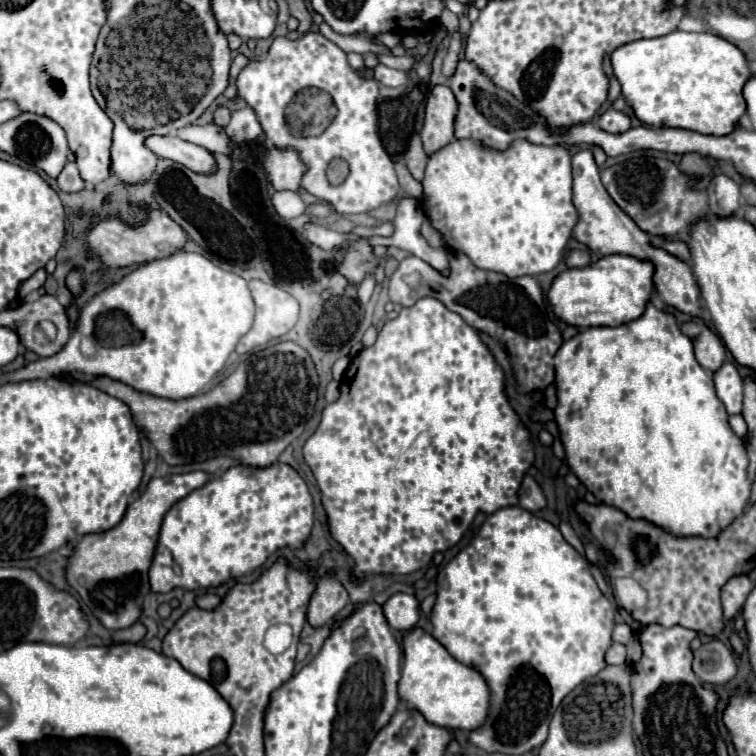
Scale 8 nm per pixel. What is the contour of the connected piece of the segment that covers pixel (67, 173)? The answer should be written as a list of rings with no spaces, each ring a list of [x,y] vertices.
[[[68,162],[64,166],[64,170],[58,176],[58,186],[64,192],[78,192],[78,190],[84,188],[84,180],[80,178],[80,172],[78,172],[76,162]]]

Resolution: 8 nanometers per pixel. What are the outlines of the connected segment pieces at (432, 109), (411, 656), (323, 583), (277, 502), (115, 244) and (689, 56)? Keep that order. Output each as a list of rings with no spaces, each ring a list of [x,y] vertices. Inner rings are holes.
[[[434,86],[426,102],[424,128],[420,132],[428,154],[454,140],[454,118],[458,112],[456,98],[448,86]]]
[[[414,628],[404,638],[404,666],[400,678],[400,698],[408,708],[418,710],[430,724],[452,730],[478,730],[490,714],[490,688],[484,676],[458,662],[432,634]]]
[[[322,576],[308,604],[308,624],[320,628],[350,602],[346,588],[334,576]]]
[[[272,464],[268,468],[232,466],[220,478],[206,482],[186,498],[178,500],[164,516],[156,554],[150,566],[152,592],[170,592],[172,588],[210,588],[220,586],[228,578],[236,578],[260,568],[266,558],[280,546],[300,548],[314,524],[314,506],[306,482],[298,472],[286,464]]]
[[[154,210],[148,214],[148,222],[140,228],[128,228],[118,220],[96,220],[94,228],[88,232],[88,242],[100,254],[106,266],[130,266],[138,262],[152,262],[158,258],[166,258],[178,252],[186,242],[186,232],[162,210]]]
[[[674,30],[660,38],[636,40],[624,44],[612,52],[610,60],[612,60],[614,76],[622,86],[624,98],[632,106],[634,114],[646,126],[654,126],[654,128],[670,126],[670,128],[684,128],[684,130],[710,134],[710,136],[724,136],[730,134],[740,124],[740,118],[746,114],[742,88],[752,78],[750,64],[746,60],[746,54],[738,46],[734,46],[732,42],[716,34],[710,32],[694,34],[694,32]]]

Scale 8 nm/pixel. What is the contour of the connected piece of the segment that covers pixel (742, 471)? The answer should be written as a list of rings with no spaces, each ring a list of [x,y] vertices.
[[[648,304],[646,312],[632,322],[626,322],[616,328],[606,328],[606,326],[588,328],[560,346],[560,350],[554,356],[554,366],[556,366],[556,394],[558,394],[558,406],[554,414],[556,414],[558,428],[560,428],[560,438],[566,450],[566,460],[572,472],[596,496],[598,502],[614,506],[634,520],[646,520],[678,538],[682,536],[718,538],[720,532],[726,526],[730,526],[740,512],[744,512],[742,508],[748,506],[750,492],[752,492],[752,482],[748,480],[748,454],[746,454],[744,440],[738,438],[734,430],[730,428],[728,412],[724,404],[720,404],[720,398],[716,396],[710,372],[706,372],[698,364],[694,356],[692,340],[688,340],[688,336],[680,332],[676,318],[672,314],[660,312],[652,304]]]

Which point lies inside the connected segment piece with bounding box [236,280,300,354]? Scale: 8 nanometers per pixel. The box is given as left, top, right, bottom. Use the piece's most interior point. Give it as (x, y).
(276, 311)

